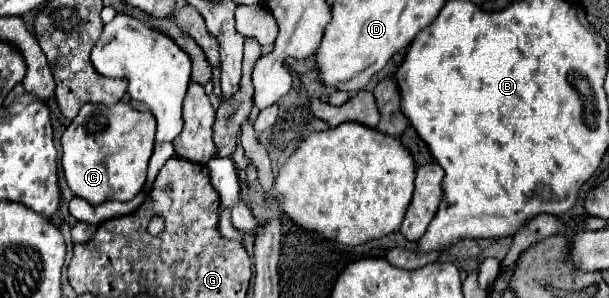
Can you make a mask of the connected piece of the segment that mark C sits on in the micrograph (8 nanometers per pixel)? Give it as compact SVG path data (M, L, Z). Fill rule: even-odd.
M125 102L113 106L93 104L83 122L75 122L63 132L63 172L75 196L89 204L103 204L107 200L127 202L143 188L147 164L153 154L157 120L149 112L137 112Z

